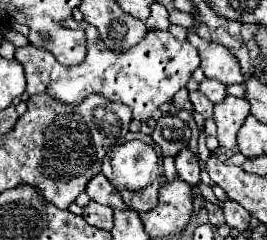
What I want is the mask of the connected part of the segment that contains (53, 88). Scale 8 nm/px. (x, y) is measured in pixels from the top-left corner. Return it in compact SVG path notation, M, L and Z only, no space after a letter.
M72 17L66 19L64 25L70 29L82 29L86 33L84 63L66 67L66 65L60 65L52 53L40 47L26 45L16 49L16 59L24 65L24 73L28 81L26 93L30 97L38 93L46 93L60 103L76 105L80 103L80 99L86 99L88 95L98 93L110 101L126 103L132 109L134 119L148 121L162 103L170 101L180 89L186 87L188 79L192 77L192 71L198 69L200 65L198 51L188 41L174 39L168 31L150 29L138 45L130 47L124 53L116 53L104 45L94 25L86 21L74 21Z

